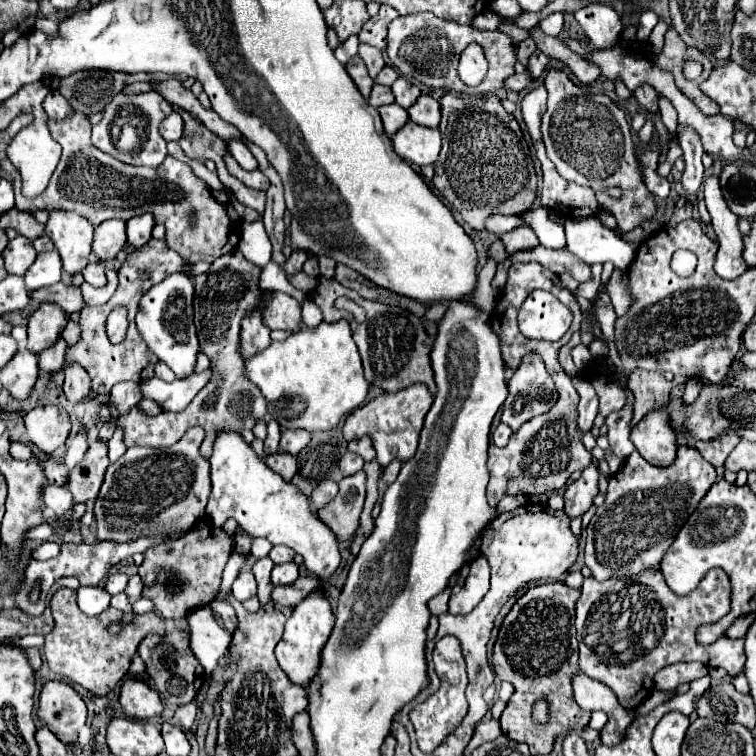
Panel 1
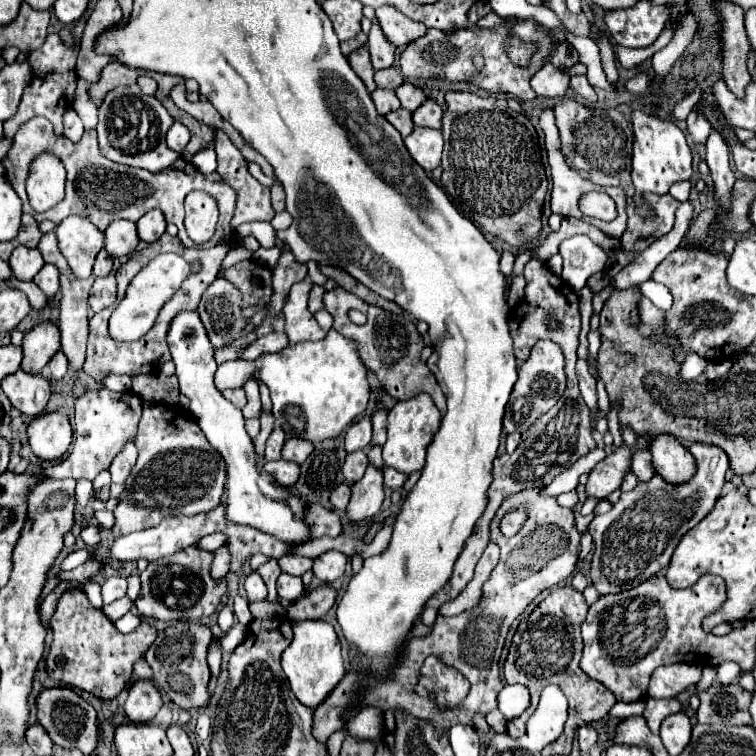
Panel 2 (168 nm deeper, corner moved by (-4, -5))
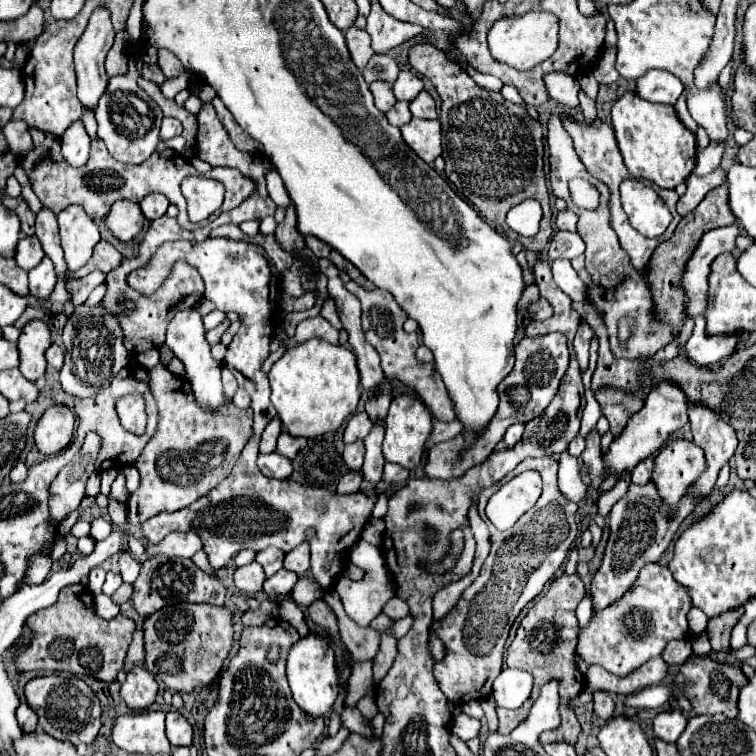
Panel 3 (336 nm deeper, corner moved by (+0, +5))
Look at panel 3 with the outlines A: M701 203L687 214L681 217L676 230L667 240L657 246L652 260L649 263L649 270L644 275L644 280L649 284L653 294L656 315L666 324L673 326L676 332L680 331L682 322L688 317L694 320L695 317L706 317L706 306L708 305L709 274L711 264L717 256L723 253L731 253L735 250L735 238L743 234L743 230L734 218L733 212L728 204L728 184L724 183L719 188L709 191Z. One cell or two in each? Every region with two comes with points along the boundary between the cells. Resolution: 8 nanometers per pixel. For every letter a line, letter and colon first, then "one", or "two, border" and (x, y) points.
A: two, border (736, 222), (706, 231), (686, 259), (679, 281), (685, 299), (686, 316)

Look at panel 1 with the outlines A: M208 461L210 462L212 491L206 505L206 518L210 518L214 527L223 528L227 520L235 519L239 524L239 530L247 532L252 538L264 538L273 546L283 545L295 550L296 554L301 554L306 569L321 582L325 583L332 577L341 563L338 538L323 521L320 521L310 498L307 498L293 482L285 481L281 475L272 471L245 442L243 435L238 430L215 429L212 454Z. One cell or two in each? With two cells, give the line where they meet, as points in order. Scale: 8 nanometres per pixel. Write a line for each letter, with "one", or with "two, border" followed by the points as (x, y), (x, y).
A: one

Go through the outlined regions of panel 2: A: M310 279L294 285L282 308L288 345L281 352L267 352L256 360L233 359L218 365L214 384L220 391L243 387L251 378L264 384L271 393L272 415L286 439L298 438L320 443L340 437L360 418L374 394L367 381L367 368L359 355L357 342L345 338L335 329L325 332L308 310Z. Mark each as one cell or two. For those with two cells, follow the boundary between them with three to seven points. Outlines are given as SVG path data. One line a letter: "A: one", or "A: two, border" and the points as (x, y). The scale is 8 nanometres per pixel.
A: two, border (326, 332), (320, 339), (305, 340), (290, 345)

